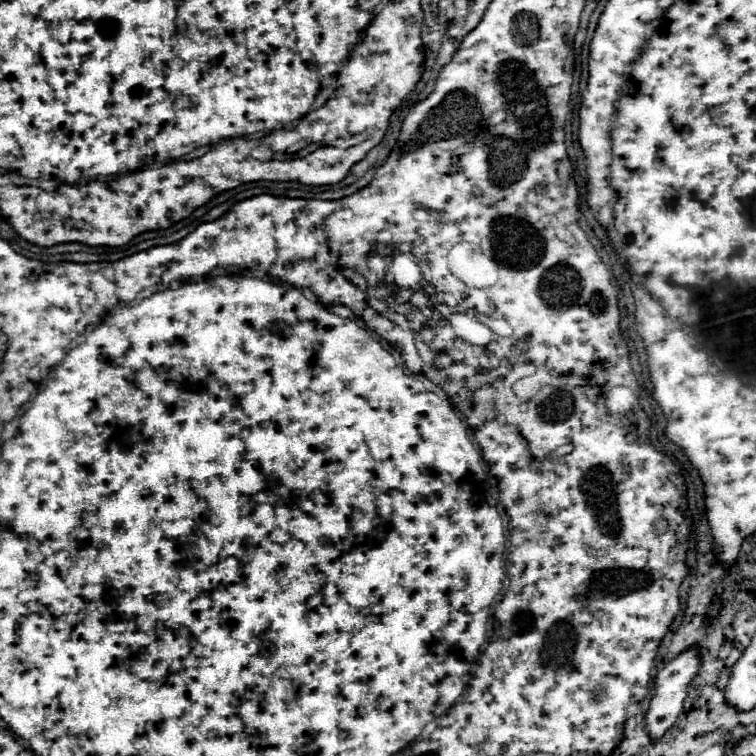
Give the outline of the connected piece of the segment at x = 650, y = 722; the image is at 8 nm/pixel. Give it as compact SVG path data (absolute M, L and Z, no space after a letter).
M692 648L684 654L680 654L678 658L674 658L672 662L668 662L662 670L658 670L658 674L654 678L654 696L650 700L650 706L648 706L648 712L644 718L646 732L652 742L660 740L674 726L678 714L682 712L682 702L688 694L688 684L694 678L694 674L698 672L698 666L700 666L700 658L698 658L698 652Z

